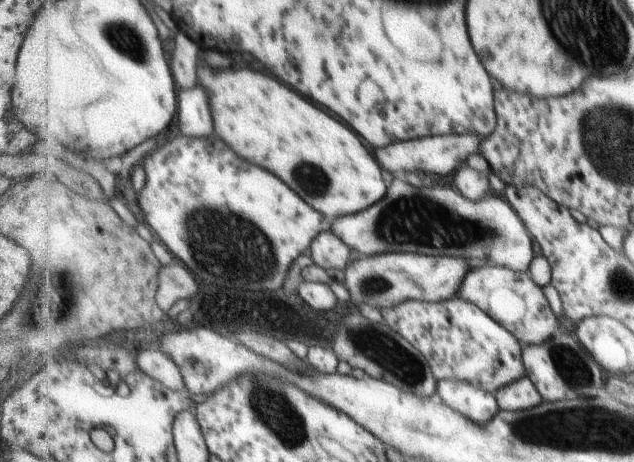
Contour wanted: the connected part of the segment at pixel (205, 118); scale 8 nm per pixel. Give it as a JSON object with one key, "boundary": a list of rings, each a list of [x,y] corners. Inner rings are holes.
{"boundary":[[[200,81],[194,88],[181,90],[178,94],[178,133],[190,138],[215,135],[208,93],[203,87]]]}

